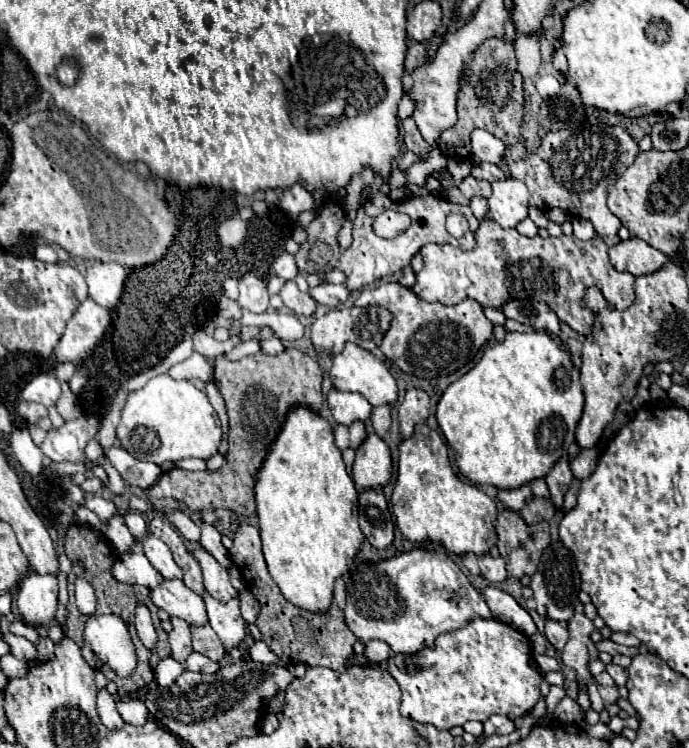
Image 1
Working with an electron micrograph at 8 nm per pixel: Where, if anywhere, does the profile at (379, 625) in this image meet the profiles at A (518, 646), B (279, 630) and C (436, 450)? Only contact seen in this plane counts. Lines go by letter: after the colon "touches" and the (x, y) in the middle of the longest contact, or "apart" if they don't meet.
A: touches (442, 634)
B: touches (344, 612)
C: touches (447, 552)

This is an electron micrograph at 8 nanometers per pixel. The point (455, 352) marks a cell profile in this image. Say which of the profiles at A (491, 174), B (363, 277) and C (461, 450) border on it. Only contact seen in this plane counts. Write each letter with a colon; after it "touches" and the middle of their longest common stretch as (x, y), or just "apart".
A: apart
B: touches (374, 284)
C: touches (483, 348)

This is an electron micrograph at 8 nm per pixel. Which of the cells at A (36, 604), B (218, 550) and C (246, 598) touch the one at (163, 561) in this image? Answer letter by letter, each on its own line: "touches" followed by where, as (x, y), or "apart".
A: apart
B: apart
C: apart

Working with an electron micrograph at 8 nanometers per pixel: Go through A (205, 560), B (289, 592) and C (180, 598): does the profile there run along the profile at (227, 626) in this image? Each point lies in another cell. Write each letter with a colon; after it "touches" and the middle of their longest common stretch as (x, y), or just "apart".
A: touches (219, 600)
B: apart
C: touches (205, 609)

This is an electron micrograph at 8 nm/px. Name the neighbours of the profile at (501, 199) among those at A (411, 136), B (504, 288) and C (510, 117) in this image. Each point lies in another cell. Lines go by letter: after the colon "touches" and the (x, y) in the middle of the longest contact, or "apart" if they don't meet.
A: apart
B: touches (499, 224)
C: apart

